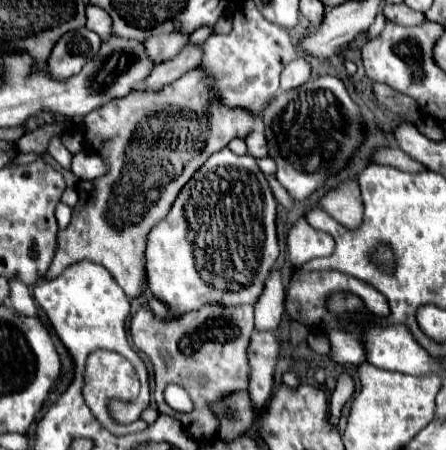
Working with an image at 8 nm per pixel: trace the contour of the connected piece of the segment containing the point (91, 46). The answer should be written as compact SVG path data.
M85 27L65 33L53 47L51 57L47 61L49 75L57 81L65 81L73 77L73 73L77 75L85 67L85 63L97 55L99 47L99 35Z

